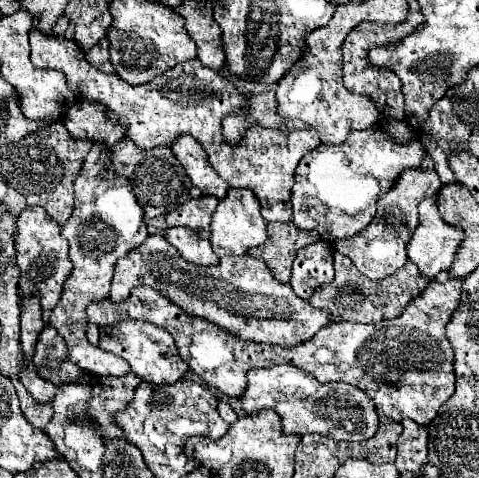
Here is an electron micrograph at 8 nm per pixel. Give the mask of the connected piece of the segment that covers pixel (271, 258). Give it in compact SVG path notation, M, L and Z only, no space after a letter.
M292 221L268 223L266 243L258 245L256 249L250 249L246 255L264 261L280 283L288 283L296 251L318 239L320 239L318 233L296 229L296 225L292 225Z

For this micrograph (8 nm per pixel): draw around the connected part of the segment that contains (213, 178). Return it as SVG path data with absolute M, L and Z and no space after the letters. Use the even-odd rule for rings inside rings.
M178 137L176 143L170 145L174 157L178 159L178 163L186 169L190 181L194 187L198 187L202 191L202 195L212 195L216 199L222 199L228 191L226 181L222 181L216 171L210 167L206 151L202 149L202 145L190 137Z

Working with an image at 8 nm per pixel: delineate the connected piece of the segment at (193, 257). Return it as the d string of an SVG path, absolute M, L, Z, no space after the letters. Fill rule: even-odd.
M170 227L166 231L166 239L190 263L196 263L196 265L216 265L218 263L218 255L212 251L210 241L200 239L190 227Z

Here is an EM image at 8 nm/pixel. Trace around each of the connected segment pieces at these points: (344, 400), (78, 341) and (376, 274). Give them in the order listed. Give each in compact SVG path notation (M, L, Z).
M276 365L270 369L250 369L248 387L240 397L242 409L246 413L258 413L260 409L274 409L282 421L282 431L286 435L306 435L320 433L336 441L364 441L372 437L378 429L376 407L370 397L366 397L356 387L346 383L320 383L316 377L296 369L294 365Z
M100 143L92 145L90 153L84 159L84 167L74 181L74 211L62 227L62 235L70 245L68 255L74 267L68 281L64 283L58 305L50 313L48 323L64 337L68 345L68 359L80 369L102 377L122 377L130 371L130 365L124 359L88 343L86 309L92 301L102 301L108 297L116 261L138 247L148 237L148 231L144 223L144 209L138 205L128 179L114 173L110 151L104 149Z
M406 169L398 181L396 187L390 189L384 197L378 201L378 211L376 217L372 219L372 225L368 225L364 231L360 231L356 237L350 239L340 239L334 243L334 247L344 253L346 257L352 259L356 269L366 275L368 279L382 281L384 277L396 273L406 261L406 245L418 225L418 203L424 197L432 197L438 193L442 187L436 171L422 171L422 169Z

